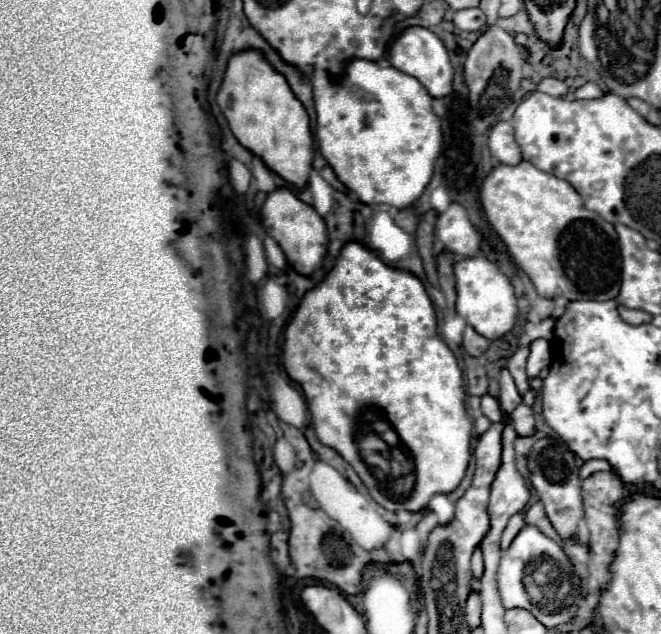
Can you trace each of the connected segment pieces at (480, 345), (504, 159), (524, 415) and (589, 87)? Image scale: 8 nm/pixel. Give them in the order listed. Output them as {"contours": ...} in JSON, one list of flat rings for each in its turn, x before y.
{"contours":[[[466,327,466,329,464,329,464,341,462,341,462,347,464,347,464,351,466,351,468,355,480,357,480,355,488,349,488,345,490,345,490,341,488,341,486,337,478,335,472,327]],[[498,121,488,135,488,149,494,159,506,165,518,165,522,161,522,153,514,139,514,127,510,121]],[[518,405,512,413,512,419,514,419,514,427,516,427,516,433,520,437,530,437,536,433,534,429,534,413,528,405]],[[588,81,588,83,584,83,582,87,574,89,574,95,576,95,578,99,596,99,596,97,602,97,602,89,600,89,596,83]]]}

